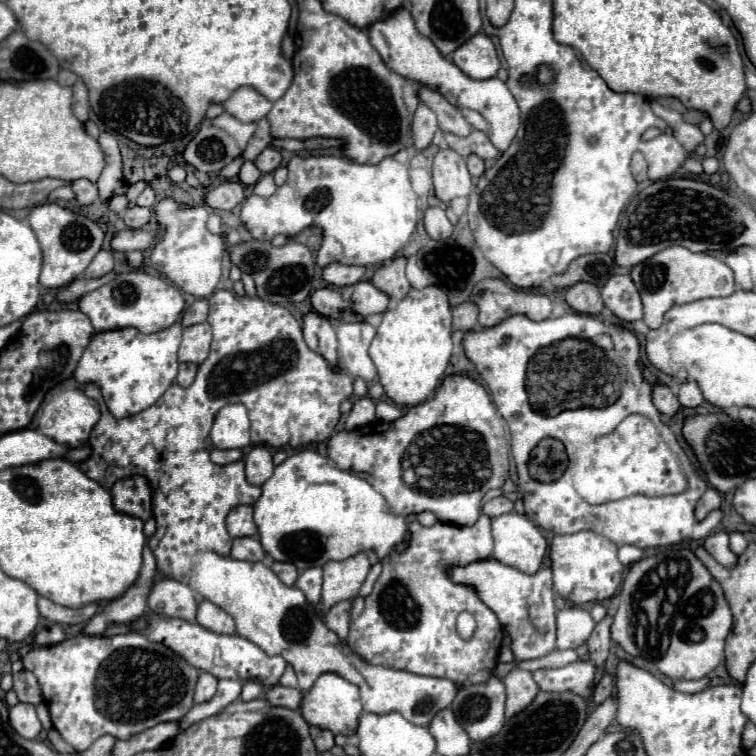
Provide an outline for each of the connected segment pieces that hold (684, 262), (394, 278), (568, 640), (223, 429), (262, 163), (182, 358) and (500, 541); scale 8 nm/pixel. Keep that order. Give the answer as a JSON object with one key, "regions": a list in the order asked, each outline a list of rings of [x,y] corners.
{"regions":[[[[683,246],[665,248],[653,258],[649,258],[647,262],[637,264],[631,270],[631,280],[641,292],[643,310],[645,310],[643,320],[649,328],[659,328],[665,312],[675,304],[687,304],[687,302],[695,302],[695,300],[711,298],[711,296],[729,296],[735,292],[733,272],[723,260],[705,252],[701,254],[689,252]]],[[[395,258],[387,264],[383,264],[381,268],[375,270],[371,282],[375,288],[379,288],[381,292],[385,292],[393,302],[399,302],[409,290],[409,282],[405,278],[405,258]]],[[[579,606],[565,608],[557,614],[557,648],[579,648],[585,644],[595,628],[591,614]]],[[[227,404],[215,416],[211,442],[219,450],[249,446],[249,418],[243,404]]],[[[265,148],[257,158],[255,158],[255,166],[261,170],[261,174],[269,174],[273,170],[277,170],[281,164],[281,154],[275,148]]],[[[207,322],[185,328],[179,346],[179,362],[201,364],[209,356],[209,346],[211,346],[211,326]]],[[[517,512],[501,514],[491,520],[493,526],[493,558],[513,566],[525,574],[535,574],[545,558],[547,542],[539,528]]]]}

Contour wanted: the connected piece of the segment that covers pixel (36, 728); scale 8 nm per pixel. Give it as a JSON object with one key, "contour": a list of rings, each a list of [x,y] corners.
{"contour":[[[23,702],[15,704],[9,710],[9,720],[11,720],[11,726],[23,738],[37,738],[41,732],[41,722],[35,714],[35,706],[31,706],[31,704],[23,704]]]}

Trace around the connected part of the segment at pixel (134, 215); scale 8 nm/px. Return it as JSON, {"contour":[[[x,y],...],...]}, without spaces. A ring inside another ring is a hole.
{"contour":[[[141,206],[129,208],[129,210],[125,212],[125,216],[123,216],[125,226],[127,226],[127,228],[133,228],[133,230],[145,226],[145,224],[149,222],[149,218],[151,218],[151,208],[141,208]]]}

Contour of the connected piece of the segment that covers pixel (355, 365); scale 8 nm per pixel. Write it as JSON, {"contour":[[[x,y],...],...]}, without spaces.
{"contour":[[[341,322],[337,324],[337,354],[341,368],[353,376],[363,378],[365,382],[375,380],[377,368],[369,358],[369,344],[375,336],[375,328],[369,322]]]}

